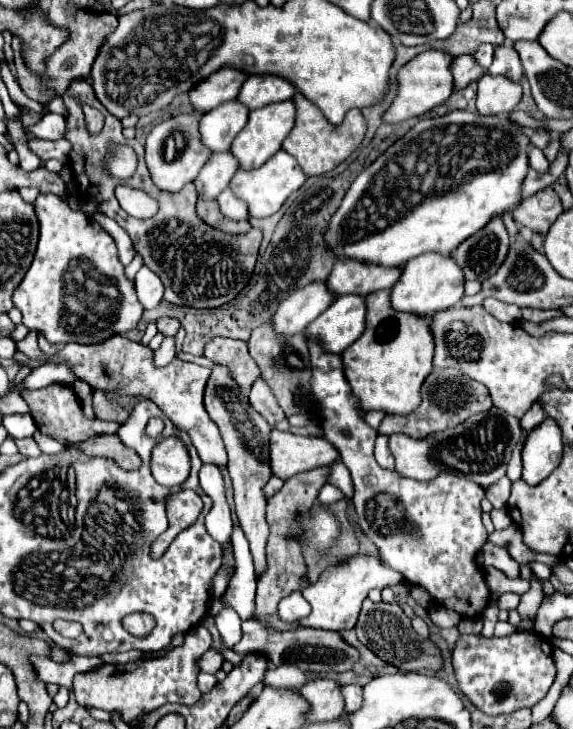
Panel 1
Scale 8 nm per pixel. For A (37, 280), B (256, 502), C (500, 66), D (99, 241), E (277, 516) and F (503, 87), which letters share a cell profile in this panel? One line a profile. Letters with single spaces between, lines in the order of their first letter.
A D
B
C
E
F

